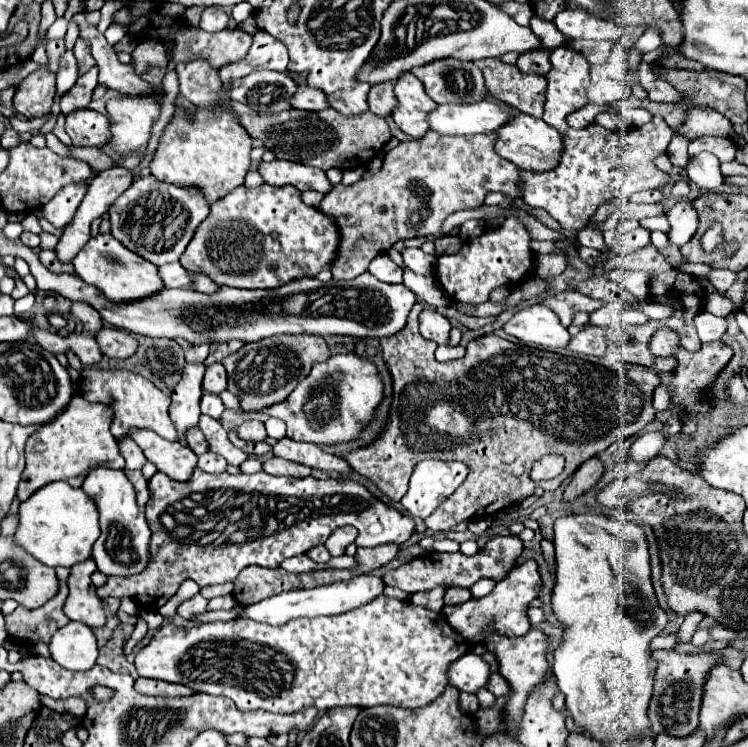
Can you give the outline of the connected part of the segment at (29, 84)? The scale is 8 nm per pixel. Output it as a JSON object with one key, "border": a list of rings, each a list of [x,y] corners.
{"border":[[[40,67],[20,81],[14,95],[14,107],[18,113],[32,117],[30,105],[52,105],[56,99],[56,75],[48,67]]]}

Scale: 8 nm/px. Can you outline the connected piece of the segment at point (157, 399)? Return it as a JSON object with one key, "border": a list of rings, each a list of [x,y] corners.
{"border":[[[84,367],[82,379],[86,379],[86,381],[80,381],[80,389],[82,389],[84,399],[104,403],[114,409],[112,435],[118,441],[122,441],[124,437],[130,437],[130,429],[150,429],[168,441],[178,441],[176,427],[168,415],[170,397],[166,393],[162,393],[160,389],[156,389],[146,379],[142,379],[140,375],[130,373],[130,371],[122,371],[122,369],[100,371],[100,369],[92,369],[92,367]]]}

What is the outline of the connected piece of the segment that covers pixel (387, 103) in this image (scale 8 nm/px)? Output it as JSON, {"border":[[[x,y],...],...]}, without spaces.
{"border":[[[380,83],[380,85],[372,85],[370,93],[368,93],[368,105],[370,111],[376,117],[390,117],[392,111],[396,109],[396,97],[394,97],[394,83]]]}

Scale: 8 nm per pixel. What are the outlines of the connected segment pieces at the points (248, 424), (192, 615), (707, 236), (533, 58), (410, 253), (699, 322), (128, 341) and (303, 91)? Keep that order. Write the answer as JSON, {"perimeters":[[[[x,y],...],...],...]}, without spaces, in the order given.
{"perimeters":[[[[244,421],[236,429],[236,433],[244,441],[264,441],[266,439],[266,429],[264,429],[264,423],[260,421]]],[[[196,595],[194,599],[190,599],[190,601],[184,601],[180,607],[178,607],[178,615],[182,615],[184,619],[188,619],[188,621],[196,621],[196,617],[200,615],[200,613],[206,613],[208,609],[208,599],[204,599],[202,595]]],[[[714,223],[706,233],[704,233],[704,237],[702,237],[702,247],[706,249],[706,251],[714,251],[718,245],[722,245],[722,229],[720,229],[720,225],[718,223]]],[[[528,51],[518,57],[516,65],[524,73],[540,73],[540,75],[546,75],[552,67],[548,51]]],[[[404,249],[402,259],[404,259],[406,267],[410,267],[418,275],[432,275],[434,273],[434,265],[436,265],[434,255],[426,255],[420,249]]],[[[700,311],[696,315],[696,319],[694,319],[694,325],[696,325],[698,337],[700,337],[702,343],[716,341],[726,333],[726,319],[724,317],[716,317],[716,315],[708,313],[708,311]]],[[[104,327],[96,339],[102,353],[112,359],[128,359],[136,353],[138,347],[136,337],[132,333],[116,327]]],[[[300,85],[296,89],[296,95],[292,95],[292,107],[302,111],[322,111],[328,107],[328,101],[326,101],[326,95],[320,93],[320,89]]]]}

